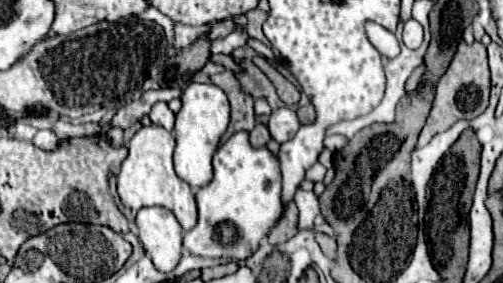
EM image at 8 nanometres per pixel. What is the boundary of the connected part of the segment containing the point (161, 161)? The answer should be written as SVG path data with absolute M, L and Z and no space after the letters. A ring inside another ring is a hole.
M148 125L140 127L136 135L128 141L128 157L122 163L120 175L118 175L118 195L124 203L124 207L138 211L142 207L160 205L170 209L184 231L192 229L196 225L196 201L194 195L190 195L188 183L184 183L172 167L172 151L175 148L175 137L172 132L166 131L160 125Z

